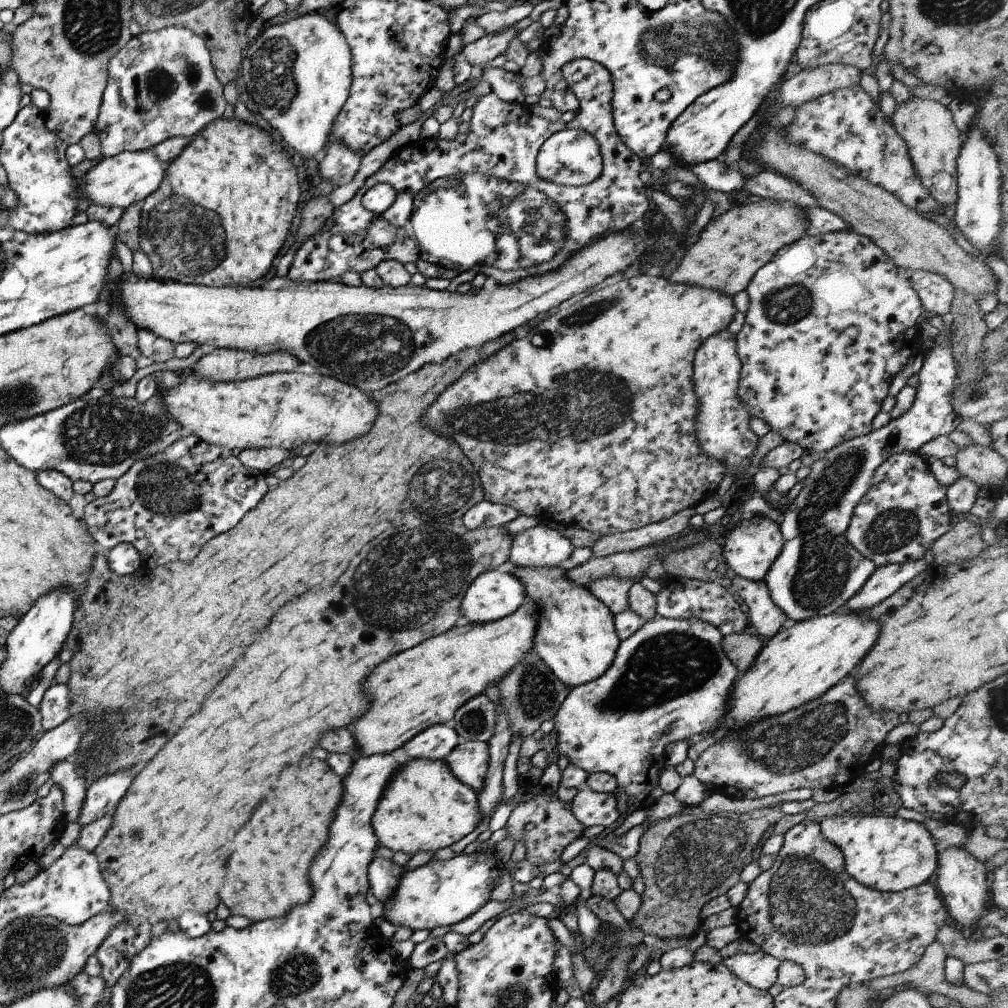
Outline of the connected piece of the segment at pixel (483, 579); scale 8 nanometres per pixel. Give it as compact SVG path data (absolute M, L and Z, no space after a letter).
M485 571L470 581L463 596L460 598L460 616L462 623L470 625L493 622L510 615L525 601L525 590L522 584L511 574L506 572Z

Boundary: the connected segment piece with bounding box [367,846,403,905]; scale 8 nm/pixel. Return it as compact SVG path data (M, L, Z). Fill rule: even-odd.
M377 846L373 851L371 862L368 866L368 886L373 896L384 905L384 902L392 895L397 886L399 877L402 875L403 868L387 858L383 858L377 851Z

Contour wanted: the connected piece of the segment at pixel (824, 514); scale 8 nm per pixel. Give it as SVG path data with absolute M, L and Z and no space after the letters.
M952 328L950 334L949 342L945 342L943 336L939 335L935 339L933 348L922 355L921 366L917 372L918 382L913 402L901 417L891 419L878 430L871 430L866 435L843 441L825 451L823 457L809 467L808 476L801 480L803 488L790 502L783 521L778 524L783 539L781 550L762 578L768 590L770 601L786 616L787 624L837 612L839 608L844 606L846 600L857 594L857 591L876 569L873 562L861 556L846 541L844 532L850 521L850 516L853 514L854 506L872 485L872 474L877 466L890 454L903 451L915 452L928 440L939 435L949 434L961 421L950 405L950 392L957 379L956 360L950 349Z

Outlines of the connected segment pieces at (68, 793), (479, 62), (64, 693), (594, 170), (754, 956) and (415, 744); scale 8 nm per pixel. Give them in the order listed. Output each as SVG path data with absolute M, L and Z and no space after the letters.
M65 759L55 761L48 772L50 784L57 785L63 793L65 821L74 822L86 793L82 778L75 774L72 764Z
M514 26L502 30L500 33L483 35L472 43L462 48L462 55L469 63L469 66L483 66L488 64L507 48L507 43L517 34L513 30Z
M52 683L43 693L38 711L42 731L59 726L68 718L69 689L64 684Z
M576 126L557 131L546 138L535 156L535 175L556 185L584 185L597 178L601 169L602 158L597 140L589 132Z
M757 950L751 954L734 954L723 959L721 963L749 986L767 990L775 982L780 961L774 956Z
M437 723L418 732L395 754L404 757L404 759L443 760L456 747L459 741L450 723Z

